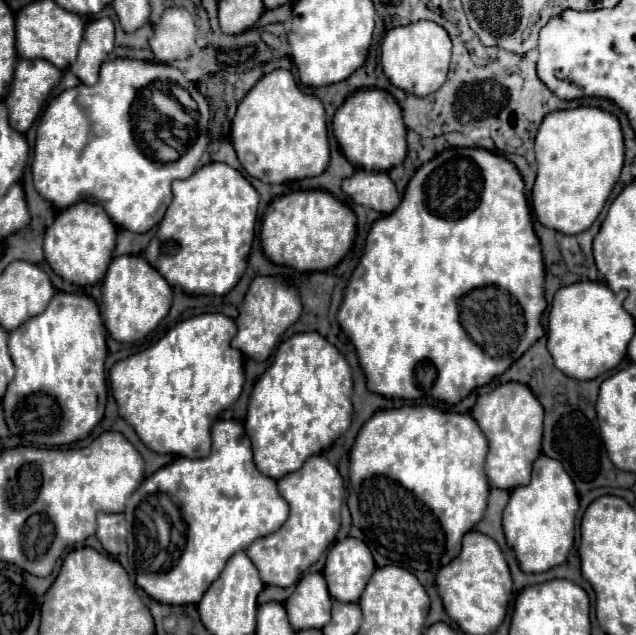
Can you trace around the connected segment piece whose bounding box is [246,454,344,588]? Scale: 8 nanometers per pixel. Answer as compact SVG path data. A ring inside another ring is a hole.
M314 454L304 462L304 466L292 474L278 480L278 490L282 498L290 504L290 516L280 530L258 538L246 550L254 566L260 570L264 584L290 586L296 584L310 564L314 564L324 550L334 542L340 528L340 506L344 500L344 482L336 466L328 462L326 456Z

